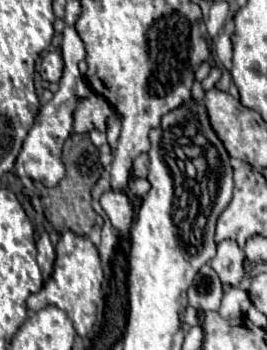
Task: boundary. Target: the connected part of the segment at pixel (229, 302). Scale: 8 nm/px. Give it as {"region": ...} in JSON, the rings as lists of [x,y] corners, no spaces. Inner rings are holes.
{"region":[[[226,287],[224,299],[222,299],[222,307],[220,307],[220,315],[224,319],[232,319],[232,317],[242,317],[244,309],[250,305],[248,301],[248,293],[242,291],[240,287]]]}

